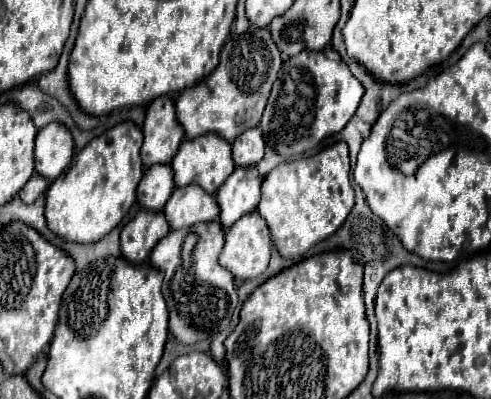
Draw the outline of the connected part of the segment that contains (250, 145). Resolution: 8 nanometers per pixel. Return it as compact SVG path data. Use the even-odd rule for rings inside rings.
M260 127L248 129L242 137L238 137L238 141L232 143L232 157L240 167L256 165L264 157L264 137Z

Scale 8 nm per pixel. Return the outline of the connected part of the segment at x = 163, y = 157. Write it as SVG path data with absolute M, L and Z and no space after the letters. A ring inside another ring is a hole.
M158 97L158 101L152 101L146 113L142 133L144 167L156 163L170 163L174 159L174 153L178 151L186 135L182 133L182 125L178 125L172 97Z

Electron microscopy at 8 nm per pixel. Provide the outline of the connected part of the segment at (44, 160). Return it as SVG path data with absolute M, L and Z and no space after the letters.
M46 125L36 135L36 173L54 181L70 165L74 141L64 125Z

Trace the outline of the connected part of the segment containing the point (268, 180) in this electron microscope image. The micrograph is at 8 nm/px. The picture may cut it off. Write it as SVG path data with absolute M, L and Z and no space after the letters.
M340 141L312 157L280 163L264 177L258 213L268 223L272 241L282 257L302 257L344 223L354 207L354 189L348 181L348 171L348 145Z

